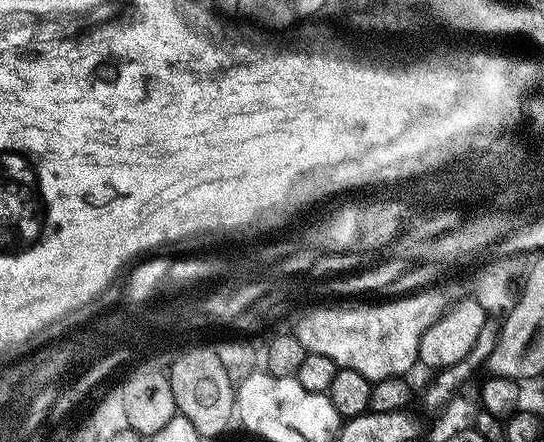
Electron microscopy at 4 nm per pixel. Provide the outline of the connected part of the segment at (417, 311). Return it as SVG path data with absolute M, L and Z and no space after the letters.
M422 288L382 300L382 305L325 303L329 305L307 310L298 319L297 326L292 326L291 332L307 353L327 355L338 369L359 371L359 375L371 382L388 377L404 378L408 369L418 364L417 348L423 331L427 331L439 316L436 303L429 301L429 293L428 288Z

